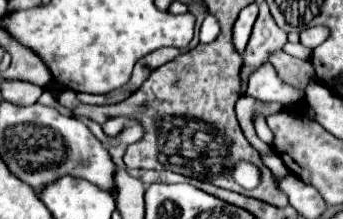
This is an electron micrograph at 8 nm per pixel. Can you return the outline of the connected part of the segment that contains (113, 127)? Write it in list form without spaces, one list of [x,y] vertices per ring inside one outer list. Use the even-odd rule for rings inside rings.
[[[109,119],[107,123],[103,123],[103,131],[107,133],[107,135],[117,135],[123,127],[127,127],[131,121],[129,119]]]

